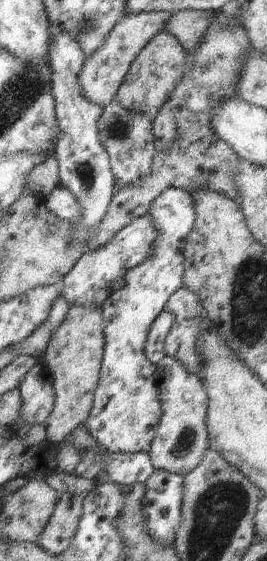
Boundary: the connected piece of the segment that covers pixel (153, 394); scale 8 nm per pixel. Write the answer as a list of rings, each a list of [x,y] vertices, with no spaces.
[[[170,188],[158,197],[148,214],[152,214],[157,221],[159,236],[155,242],[154,253],[144,263],[132,268],[124,281],[123,288],[114,291],[110,299],[103,305],[105,315],[105,357],[101,367],[101,383],[97,387],[93,411],[87,418],[86,424],[90,433],[99,441],[108,452],[149,453],[153,447],[153,439],[161,425],[163,409],[161,406],[161,393],[157,386],[157,364],[148,359],[145,354],[146,344],[153,323],[158,316],[167,309],[169,299],[183,286],[183,273],[185,259],[185,243],[190,230],[196,223],[193,197],[182,188]]]

